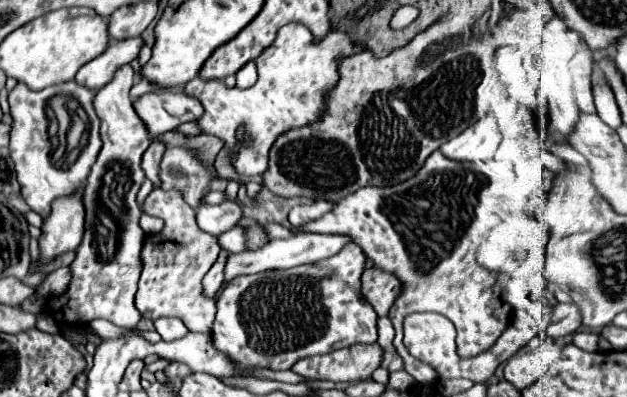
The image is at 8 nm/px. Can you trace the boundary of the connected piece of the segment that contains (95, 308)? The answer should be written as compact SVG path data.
M128 65L128 67L122 67L120 71L116 71L112 83L108 83L108 87L102 87L94 99L96 115L100 119L102 149L98 153L96 163L92 165L92 171L88 175L88 183L84 189L86 233L84 233L82 243L76 249L76 259L70 263L72 279L70 279L66 291L58 297L48 299L42 309L44 315L50 315L60 325L88 325L94 319L108 319L110 323L114 323L118 327L134 329L142 317L134 302L142 271L140 243L144 243L144 231L138 223L142 211L136 203L136 193L144 181L144 171L140 167L140 159L142 159L144 151L148 149L150 135L148 135L148 129L142 123L142 119L138 119L138 115L132 107L132 101L128 97L132 85L134 85L134 73L132 73L132 67Z

